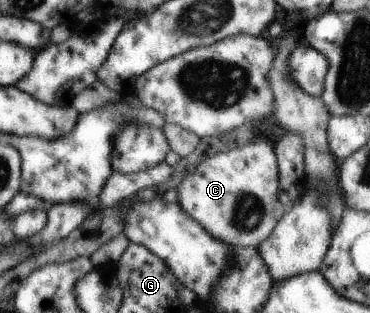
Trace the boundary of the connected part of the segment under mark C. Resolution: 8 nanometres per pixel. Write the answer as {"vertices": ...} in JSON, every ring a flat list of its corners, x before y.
{"vertices":[[251,141,243,147,204,158,175,188,176,203,211,237,229,246,257,248,285,213,277,201,277,187,277,165,271,145]]}

